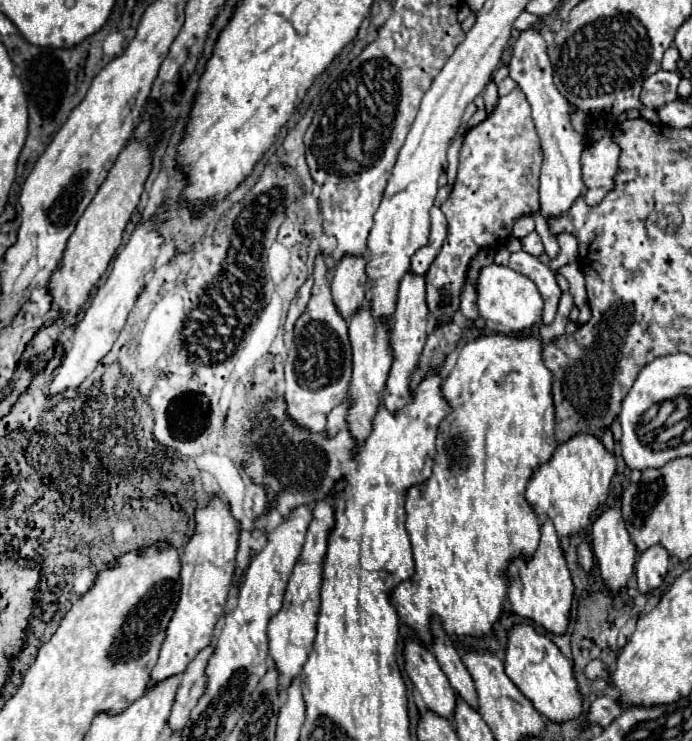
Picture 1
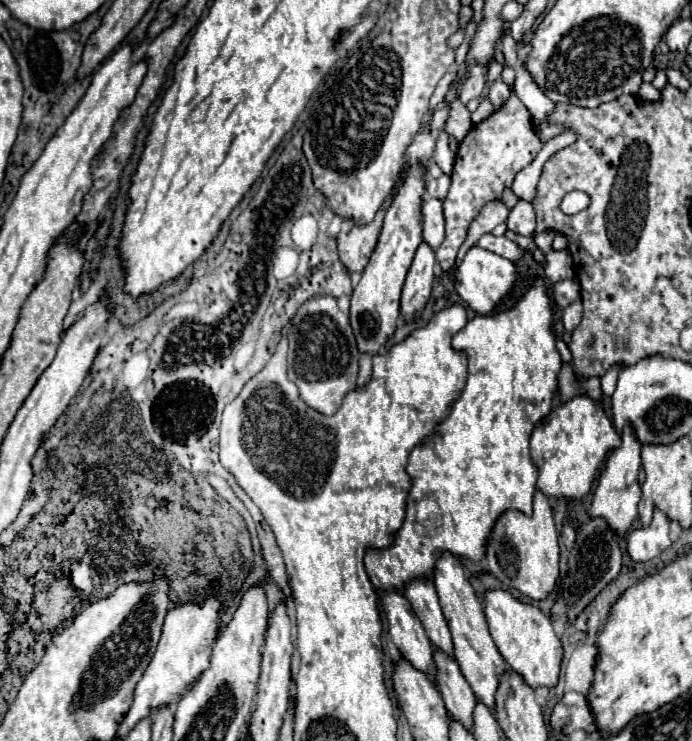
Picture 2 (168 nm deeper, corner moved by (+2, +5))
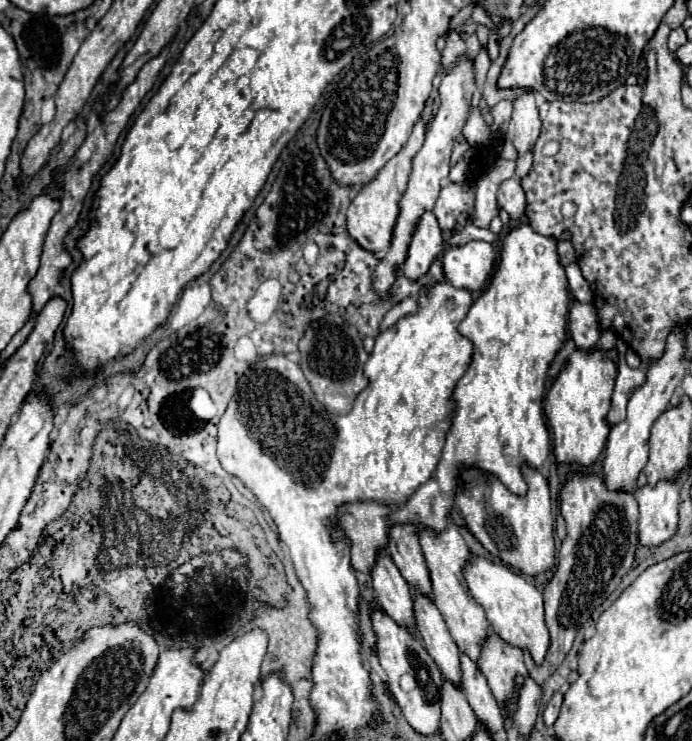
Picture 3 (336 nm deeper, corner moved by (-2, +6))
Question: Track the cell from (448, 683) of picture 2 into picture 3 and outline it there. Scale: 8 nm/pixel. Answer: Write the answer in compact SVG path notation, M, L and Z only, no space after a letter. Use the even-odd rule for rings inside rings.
M414 595L414 613L418 623L418 633L424 641L426 651L438 663L444 679L450 679L454 687L462 687L462 667L460 667L460 651L450 637L450 631L436 609L436 605L422 595Z

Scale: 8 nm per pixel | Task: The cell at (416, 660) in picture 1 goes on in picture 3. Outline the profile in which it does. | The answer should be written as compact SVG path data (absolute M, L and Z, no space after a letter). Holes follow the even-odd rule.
M388 555L380 557L370 575L378 603L386 611L386 615L390 615L390 619L394 619L396 623L402 623L402 627L410 627L410 631L414 631L416 635L414 607L410 607L410 587L400 575L394 561Z

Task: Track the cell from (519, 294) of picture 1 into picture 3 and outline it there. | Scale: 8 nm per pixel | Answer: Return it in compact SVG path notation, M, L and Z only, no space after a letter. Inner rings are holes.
M470 241L464 247L450 247L444 251L442 269L446 281L458 289L480 293L490 281L496 261L496 251L486 241Z

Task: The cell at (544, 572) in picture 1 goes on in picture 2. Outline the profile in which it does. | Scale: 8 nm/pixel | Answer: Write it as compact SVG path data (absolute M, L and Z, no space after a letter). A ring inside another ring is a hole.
M536 490L534 492L534 510L532 516L522 514L520 510L506 510L498 516L492 526L492 532L486 542L486 566L488 570L502 580L506 588L516 588L532 600L546 598L558 580L558 536L552 520L552 506L548 498Z

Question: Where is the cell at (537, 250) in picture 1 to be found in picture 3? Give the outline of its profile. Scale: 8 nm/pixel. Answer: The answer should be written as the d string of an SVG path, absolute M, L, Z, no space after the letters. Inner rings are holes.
M512 177L500 185L498 203L514 221L518 221L526 213L526 193L522 191L518 177Z

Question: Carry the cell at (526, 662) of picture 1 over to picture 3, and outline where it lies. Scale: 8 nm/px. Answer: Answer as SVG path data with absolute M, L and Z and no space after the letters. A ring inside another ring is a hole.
M472 557L468 561L464 567L464 577L472 597L484 607L494 633L512 647L530 651L534 663L542 663L546 651L550 649L550 631L546 631L542 593L506 565L496 565L482 557Z

